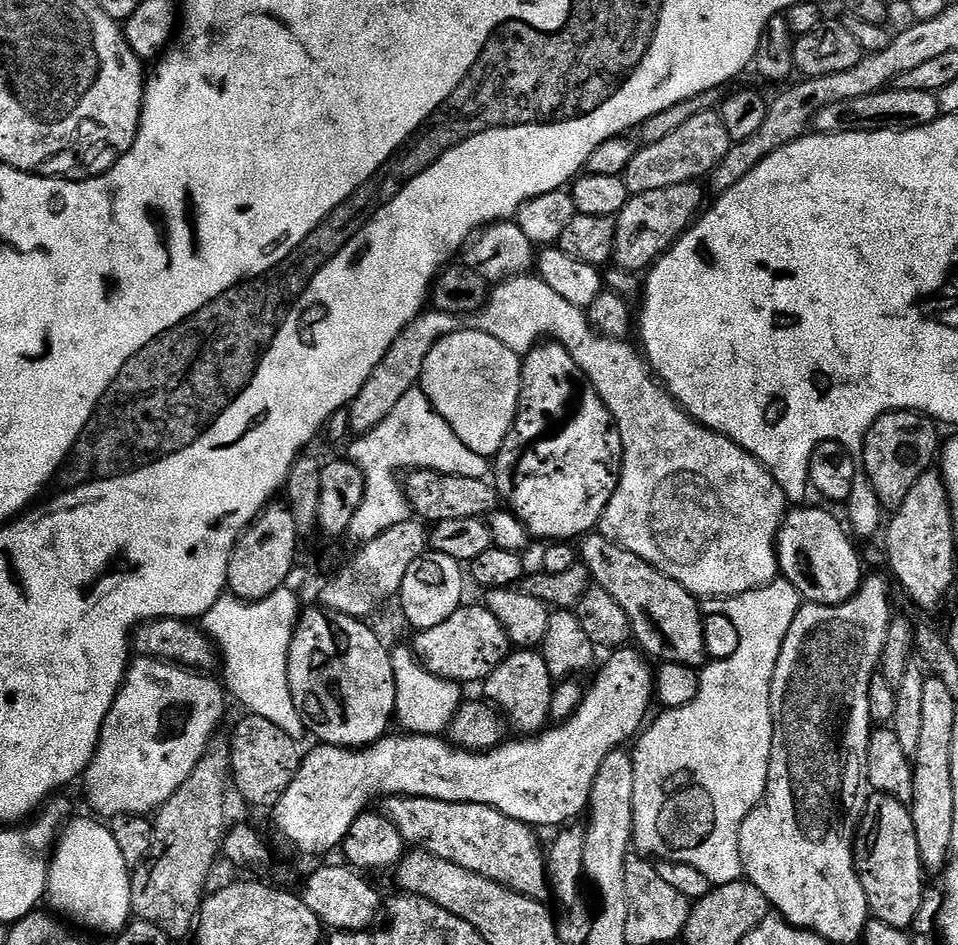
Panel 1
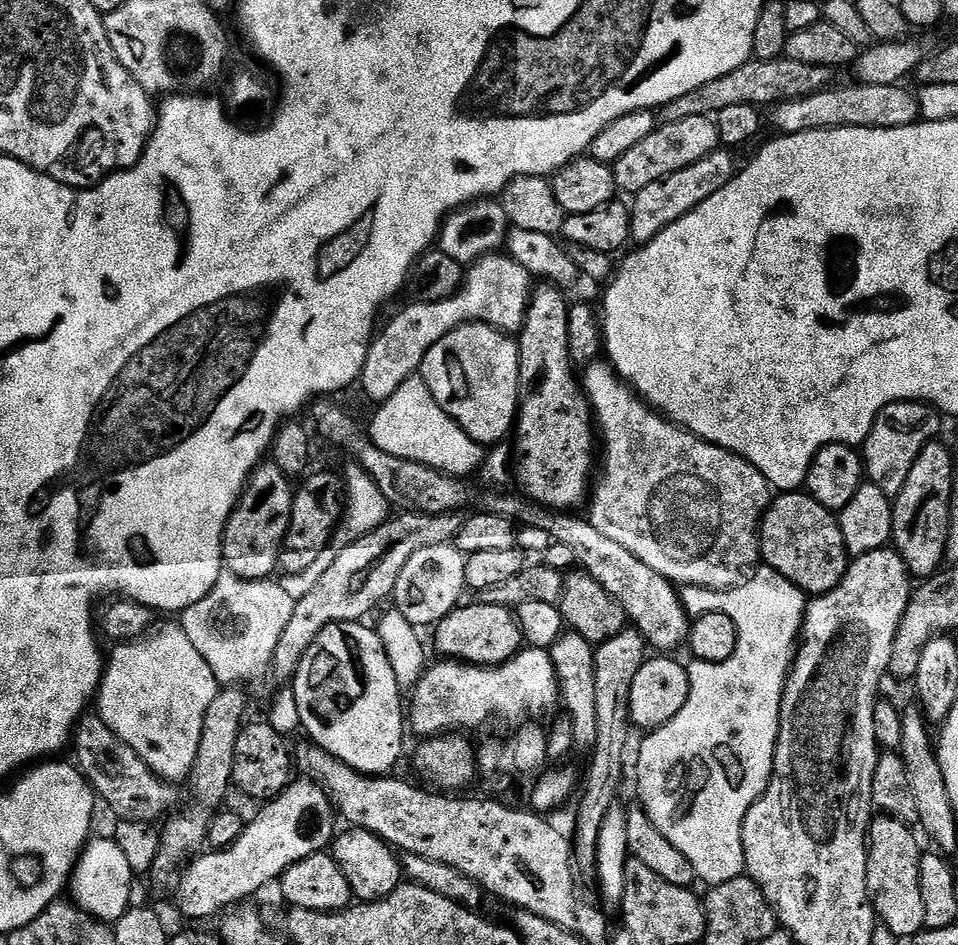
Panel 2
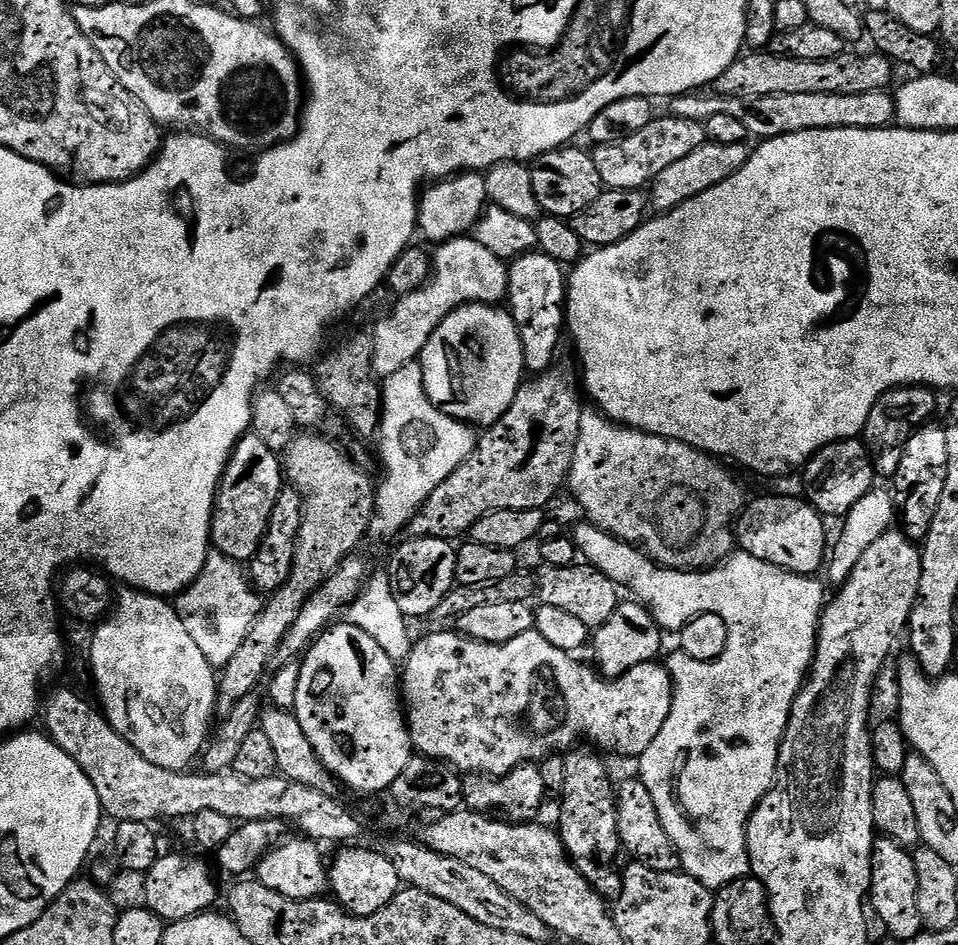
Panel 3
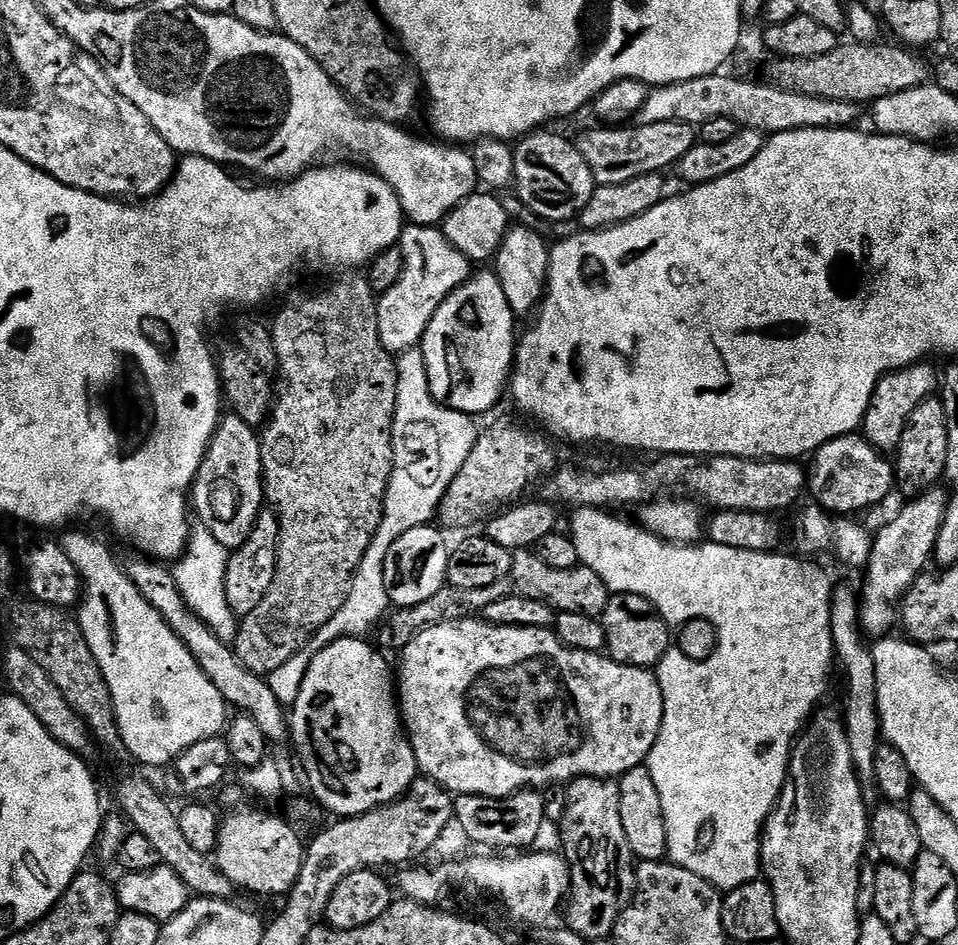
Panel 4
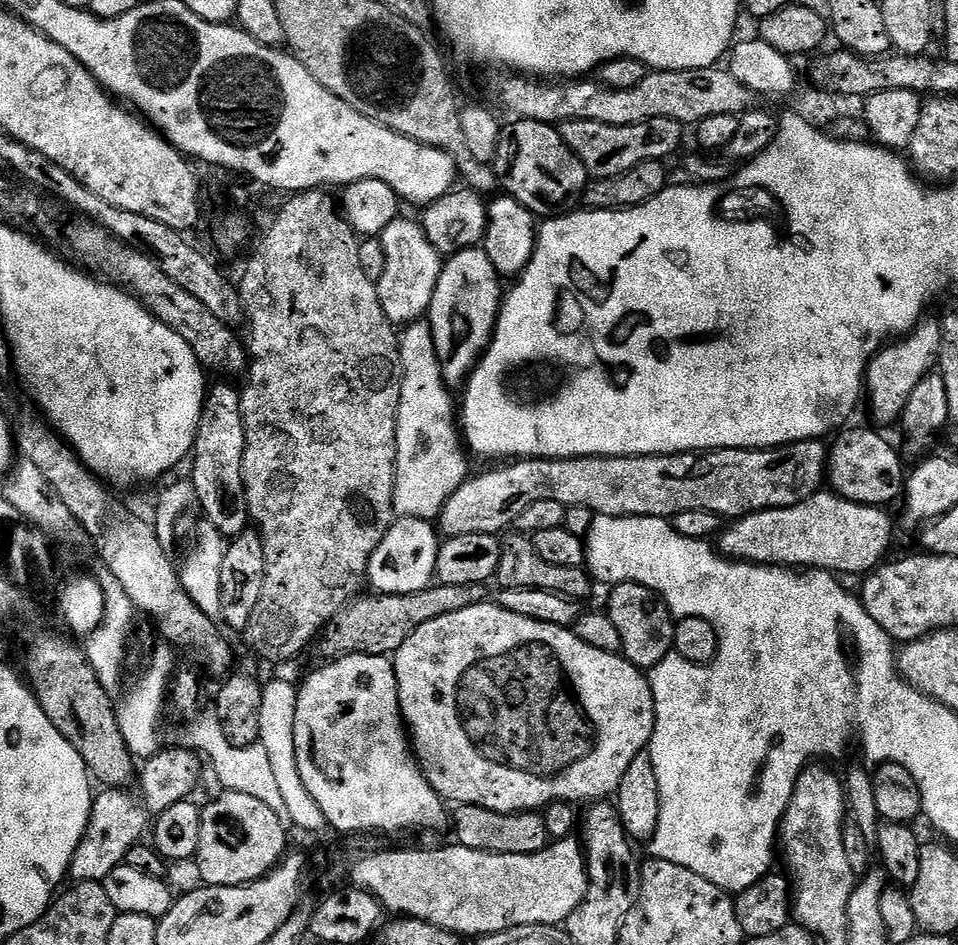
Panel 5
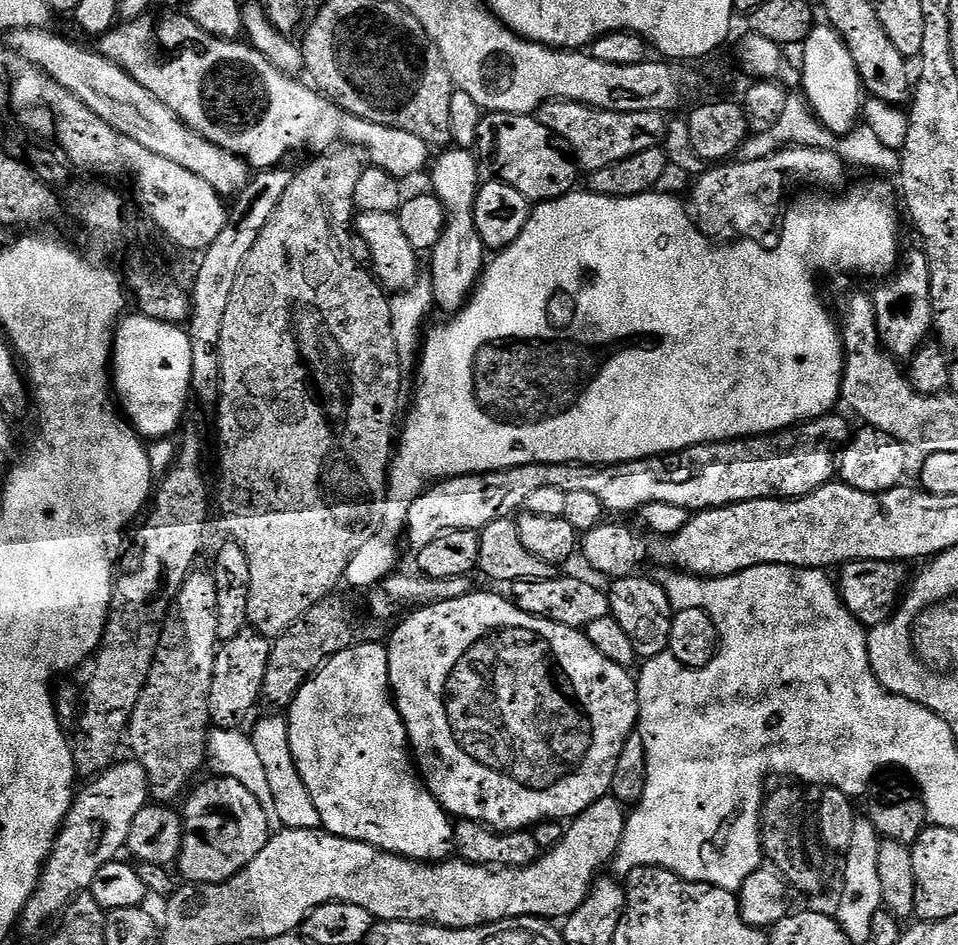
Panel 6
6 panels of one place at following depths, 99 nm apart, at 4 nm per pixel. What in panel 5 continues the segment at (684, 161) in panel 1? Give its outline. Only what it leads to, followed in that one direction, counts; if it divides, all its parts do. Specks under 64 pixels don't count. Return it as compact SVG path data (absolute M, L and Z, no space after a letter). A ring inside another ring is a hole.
M650 118L641 124L630 126L606 126L606 122L565 120L562 125L564 141L570 150L586 166L589 177L614 178L614 174L626 174L647 160L667 161L680 148L684 140L685 125L670 118Z

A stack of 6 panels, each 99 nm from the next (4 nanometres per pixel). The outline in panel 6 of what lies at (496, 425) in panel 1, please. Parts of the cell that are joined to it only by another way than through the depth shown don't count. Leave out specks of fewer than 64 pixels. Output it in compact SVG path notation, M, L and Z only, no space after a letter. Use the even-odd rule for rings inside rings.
M444 150L439 154L441 156L437 160L435 157L430 168L431 191L442 202L449 217L442 238L433 246L430 253L430 279L434 286L436 308L448 312L447 314L455 314L464 308L472 293L476 291L486 267L486 249L476 229L472 213L472 208L476 204L476 189L482 183L482 175L480 176L480 168L476 165L477 157L471 151Z

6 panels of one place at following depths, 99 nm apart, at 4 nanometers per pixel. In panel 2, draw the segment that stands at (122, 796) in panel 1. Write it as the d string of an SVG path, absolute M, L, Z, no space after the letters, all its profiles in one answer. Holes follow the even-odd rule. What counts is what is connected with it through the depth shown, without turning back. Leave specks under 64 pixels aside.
M161 623L147 636L138 640L129 640L115 645L116 648L107 657L104 676L100 679L98 714L150 770L154 770L164 780L173 782L187 781L194 766L194 754L198 754L198 738L202 738L202 718L206 718L206 709L214 702L218 683L214 671L195 650L193 643L183 632L181 625Z

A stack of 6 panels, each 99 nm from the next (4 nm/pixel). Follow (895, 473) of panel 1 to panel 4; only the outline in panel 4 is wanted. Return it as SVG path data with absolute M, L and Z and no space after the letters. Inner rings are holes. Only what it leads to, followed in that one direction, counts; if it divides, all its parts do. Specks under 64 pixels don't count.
M921 362L900 368L897 372L888 372L876 384L874 394L870 398L870 406L864 415L862 435L881 453L888 454L899 449L902 442L902 430L906 430L906 422L910 422L910 414L923 400L937 395L942 384L942 376L932 362Z

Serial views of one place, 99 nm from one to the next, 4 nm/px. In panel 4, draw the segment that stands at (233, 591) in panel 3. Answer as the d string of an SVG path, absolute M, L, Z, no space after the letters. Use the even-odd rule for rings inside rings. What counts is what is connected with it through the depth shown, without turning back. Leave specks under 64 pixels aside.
M196 520L191 523L184 555L173 567L173 576L183 600L196 616L202 618L214 630L220 640L228 643L235 639L239 628L238 617L230 610L225 592L226 566L230 556L231 551L206 529L204 523Z

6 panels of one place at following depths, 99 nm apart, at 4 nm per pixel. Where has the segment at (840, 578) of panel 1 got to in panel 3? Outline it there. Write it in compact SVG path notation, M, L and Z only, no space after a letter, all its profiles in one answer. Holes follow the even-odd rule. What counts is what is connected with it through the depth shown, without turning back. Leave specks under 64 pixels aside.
M760 496L756 501L749 503L741 512L734 529L739 551L750 554L762 562L770 562L787 572L802 574L803 576L816 576L825 567L826 557L830 552L830 536L824 529L825 517L821 516L817 508L812 507L807 500L792 496Z

